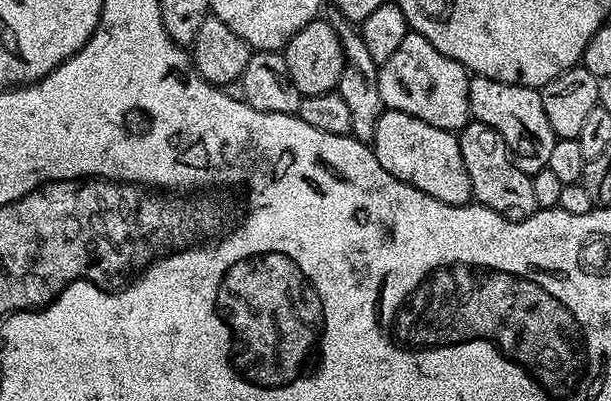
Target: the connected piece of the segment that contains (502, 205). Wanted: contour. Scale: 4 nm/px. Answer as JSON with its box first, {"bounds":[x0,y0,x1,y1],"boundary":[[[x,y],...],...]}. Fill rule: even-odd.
{"bounds":[457,121,539,219],"boundary":[[[471,121],[457,132],[460,157],[464,157],[464,169],[468,169],[470,193],[475,204],[492,209],[505,219],[527,219],[539,210],[536,192],[532,190],[532,178],[525,175],[511,159],[506,142],[488,125]]]}

